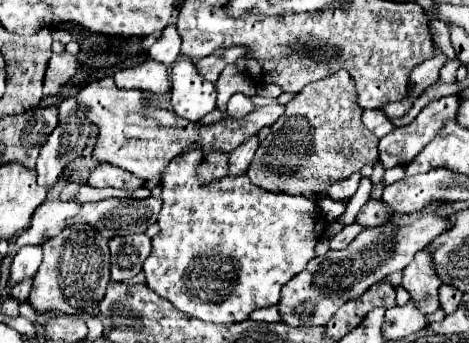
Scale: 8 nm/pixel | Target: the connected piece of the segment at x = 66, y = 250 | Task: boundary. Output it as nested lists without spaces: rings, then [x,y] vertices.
[[[68,226],[56,238],[42,244],[44,260],[36,272],[30,290],[30,304],[38,312],[64,312],[64,314],[92,314],[110,282],[110,252],[108,240],[92,226]]]

